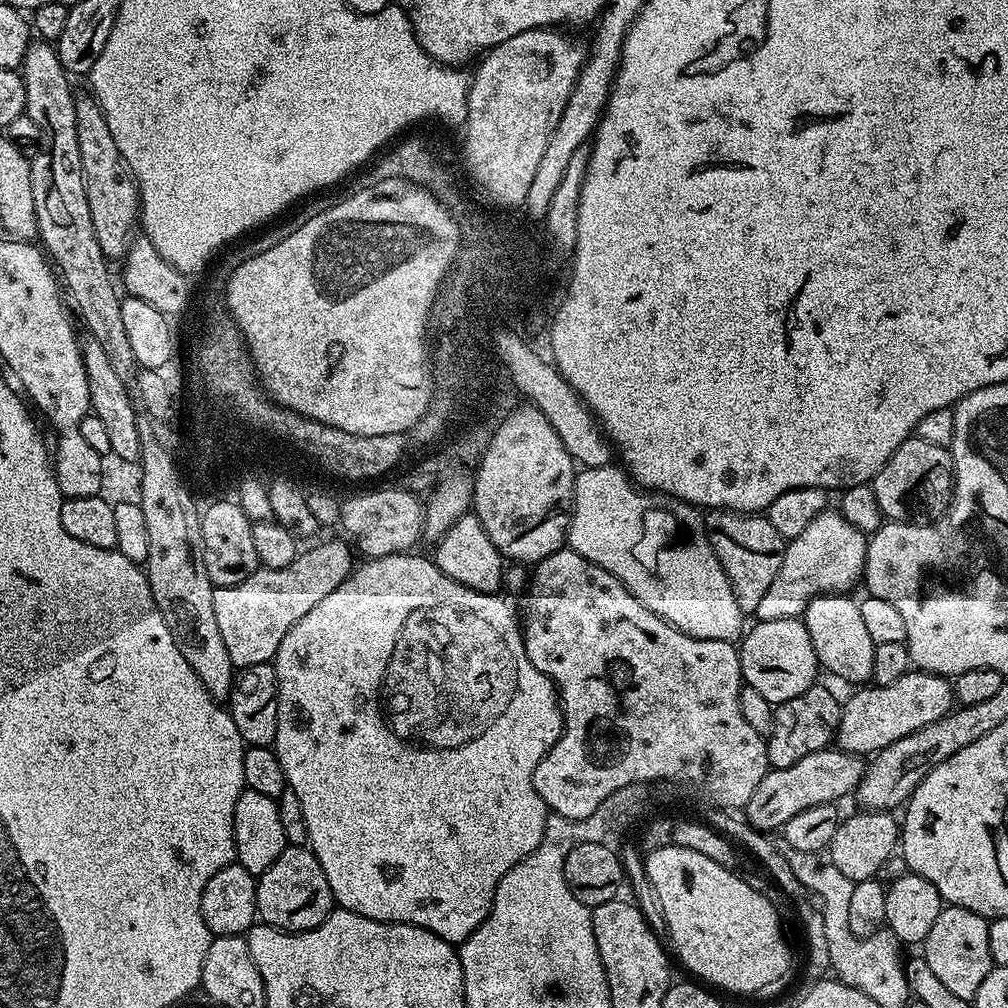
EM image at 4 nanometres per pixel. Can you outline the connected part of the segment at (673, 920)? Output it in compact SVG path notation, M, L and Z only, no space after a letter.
M668 845L647 853L646 859L644 872L656 895L656 904L664 915L668 936L681 962L694 975L701 976L696 978L713 989L725 988L740 996L776 996L791 982L792 948L784 937L780 916L769 897L751 888L743 875L735 876L737 873L733 869L710 862L710 858L698 854L698 850Z

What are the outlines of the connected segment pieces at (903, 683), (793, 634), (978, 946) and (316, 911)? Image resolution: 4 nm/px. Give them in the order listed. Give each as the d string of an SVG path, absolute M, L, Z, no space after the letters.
M909 670L892 685L864 686L847 701L840 710L840 725L835 743L839 751L852 752L861 758L871 757L886 746L906 738L930 722L938 722L954 708L954 684L947 676L936 676L933 672Z
M778 618L753 623L743 633L738 644L740 674L743 683L758 690L774 706L790 698L798 698L805 690L817 683L818 665L814 646L810 646L810 634L803 619Z
M941 907L938 914L938 922L934 922L934 926L930 926L930 934L922 945L922 955L925 962L930 966L930 970L934 970L934 974L946 985L946 990L951 990L953 994L958 994L958 998L963 1000L975 1001L978 994L978 986L982 986L986 974L992 971L994 967L990 958L988 920L965 908Z
M288 846L256 881L256 914L263 923L284 932L308 932L334 910L326 870L308 846Z

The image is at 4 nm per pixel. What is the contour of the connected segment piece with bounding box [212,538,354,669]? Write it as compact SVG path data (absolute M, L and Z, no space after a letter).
M339 539L324 540L321 544L306 549L305 552L303 549L294 558L294 562L290 562L290 566L281 568L261 566L256 569L254 574L250 574L250 578L238 582L234 586L213 587L214 619L218 621L222 642L226 642L226 654L230 654L230 662L233 666L242 669L246 666L269 663L275 657L278 646L282 646L282 638L286 638L290 626L294 626L294 622L298 622L298 618L306 618L306 614L310 614L310 610L314 610L314 606L318 606L318 602L322 602L322 598L326 598L326 594L334 594L334 590L338 590L338 586L342 586L342 582L352 575L354 571L353 549L347 539Z

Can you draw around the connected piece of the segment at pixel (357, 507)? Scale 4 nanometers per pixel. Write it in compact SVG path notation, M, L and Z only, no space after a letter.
M397 486L384 488L381 492L364 492L361 496L352 496L341 503L339 527L344 528L343 535L354 542L355 551L359 555L361 552L364 558L404 554L415 549L412 547L416 543L421 543L424 504L417 493L404 492Z

